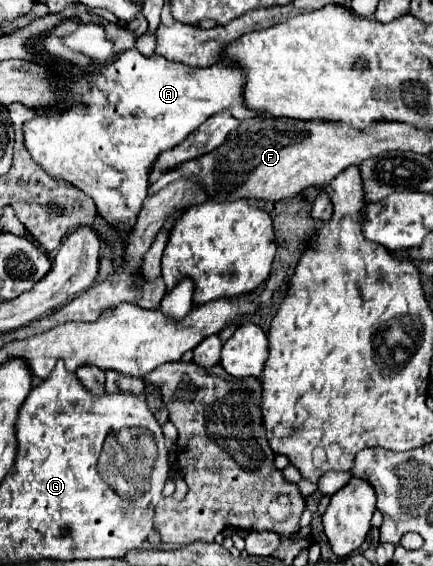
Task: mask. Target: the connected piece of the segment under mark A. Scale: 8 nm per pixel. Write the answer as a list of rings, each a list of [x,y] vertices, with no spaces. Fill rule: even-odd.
[[[64,20],[58,24],[48,36],[42,36],[34,44],[34,50],[42,50],[48,56],[74,64],[76,72],[62,74],[62,90],[66,96],[66,108],[54,110],[54,112],[38,112],[34,120],[24,124],[24,140],[26,148],[32,154],[32,158],[50,174],[62,176],[82,192],[86,192],[98,206],[98,214],[110,224],[112,228],[120,230],[132,230],[138,218],[138,212],[142,210],[142,202],[148,196],[148,174],[154,166],[156,158],[174,146],[178,146],[194,128],[198,128],[206,118],[212,114],[218,114],[222,110],[228,110],[234,114],[234,118],[256,118],[260,116],[256,110],[250,110],[244,104],[242,88],[246,84],[246,72],[238,64],[214,64],[206,68],[192,68],[186,64],[174,64],[162,56],[146,58],[136,48],[126,50],[120,60],[112,60],[106,66],[96,66],[88,56],[84,56],[80,50],[68,48],[64,44],[64,38],[76,32],[80,22]]]

